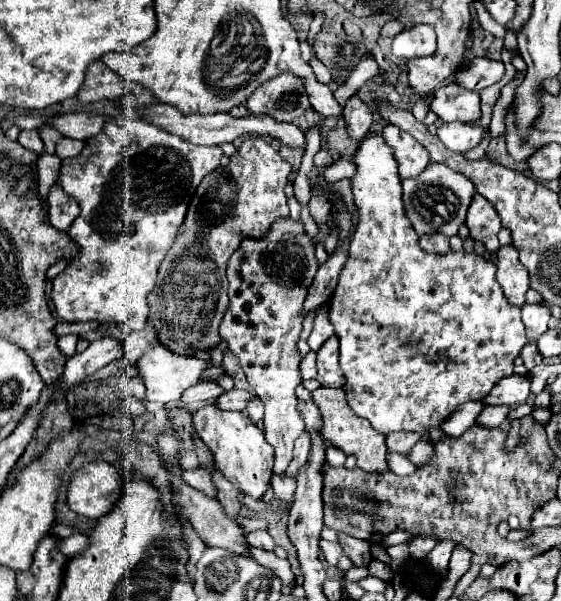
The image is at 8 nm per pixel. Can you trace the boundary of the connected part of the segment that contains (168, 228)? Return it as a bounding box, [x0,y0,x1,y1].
[52,115,220,325]

